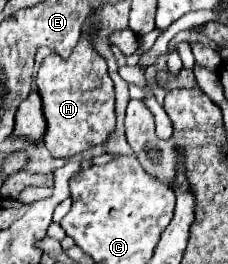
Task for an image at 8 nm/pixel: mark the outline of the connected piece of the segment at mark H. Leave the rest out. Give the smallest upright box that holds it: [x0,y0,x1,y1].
[36,23,116,159]

